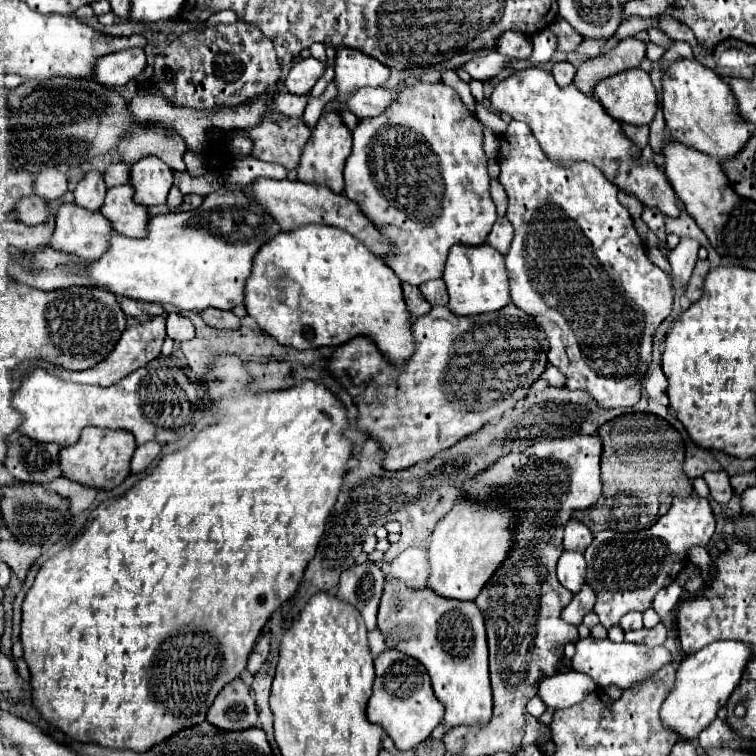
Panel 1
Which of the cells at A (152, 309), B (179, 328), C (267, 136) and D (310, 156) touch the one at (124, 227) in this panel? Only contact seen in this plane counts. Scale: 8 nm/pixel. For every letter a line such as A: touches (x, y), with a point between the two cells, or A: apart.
A: apart
B: apart
C: apart
D: apart

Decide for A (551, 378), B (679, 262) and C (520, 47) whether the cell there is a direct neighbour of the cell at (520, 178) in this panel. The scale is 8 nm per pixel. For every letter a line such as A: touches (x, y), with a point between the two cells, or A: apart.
A: touches (560, 371)
B: touches (672, 280)
C: apart

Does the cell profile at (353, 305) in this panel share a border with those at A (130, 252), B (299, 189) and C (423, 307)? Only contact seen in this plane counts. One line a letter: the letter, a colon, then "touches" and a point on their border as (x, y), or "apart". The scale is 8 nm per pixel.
A: touches (252, 264)
B: touches (340, 229)
C: touches (405, 302)

